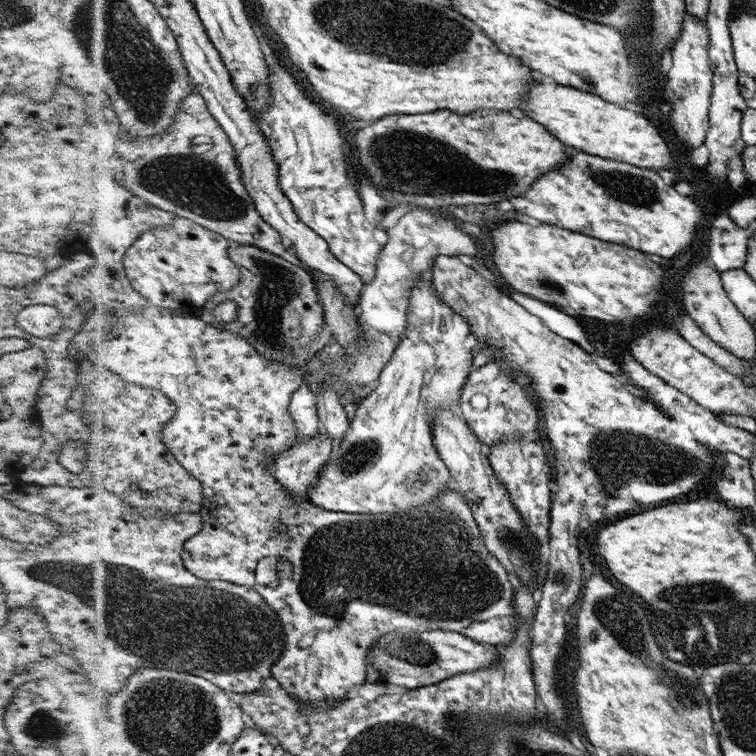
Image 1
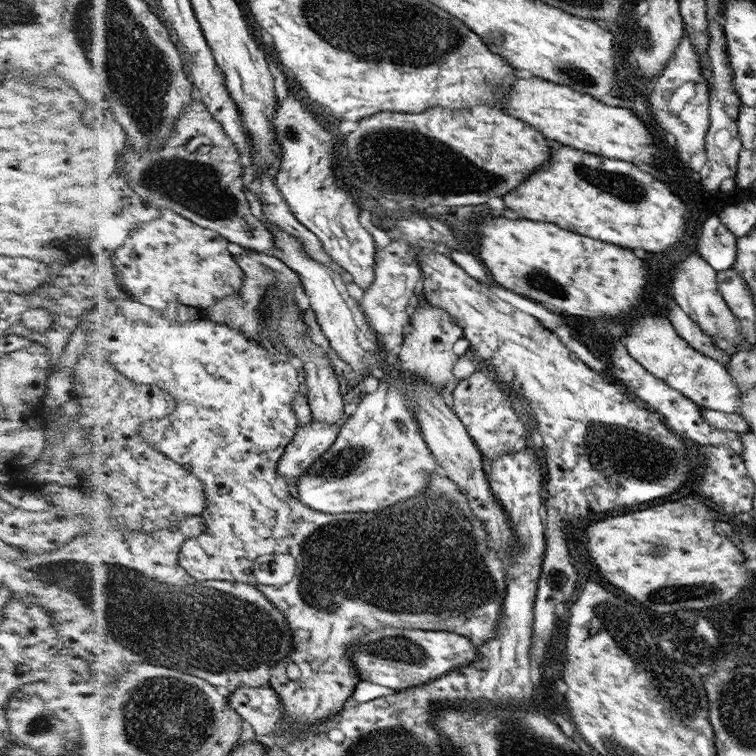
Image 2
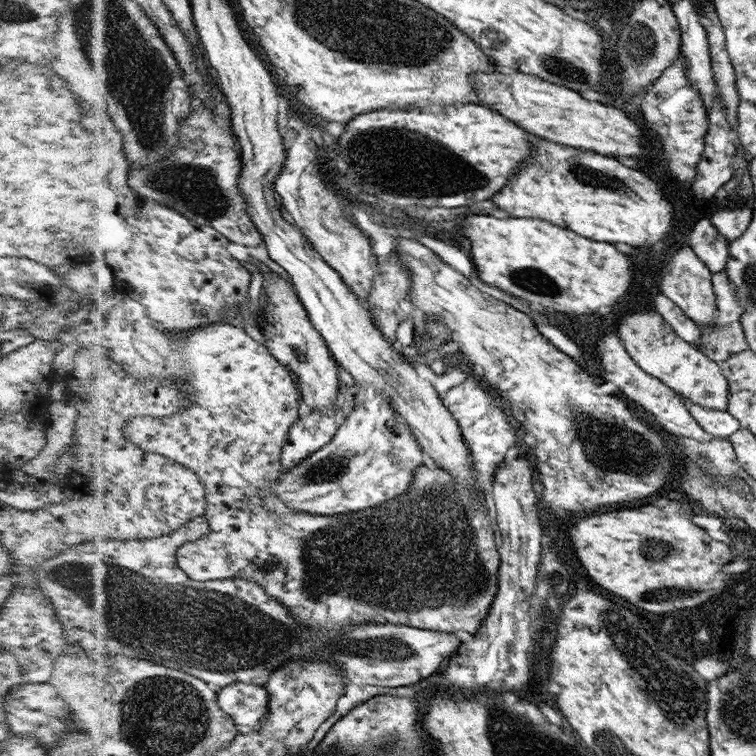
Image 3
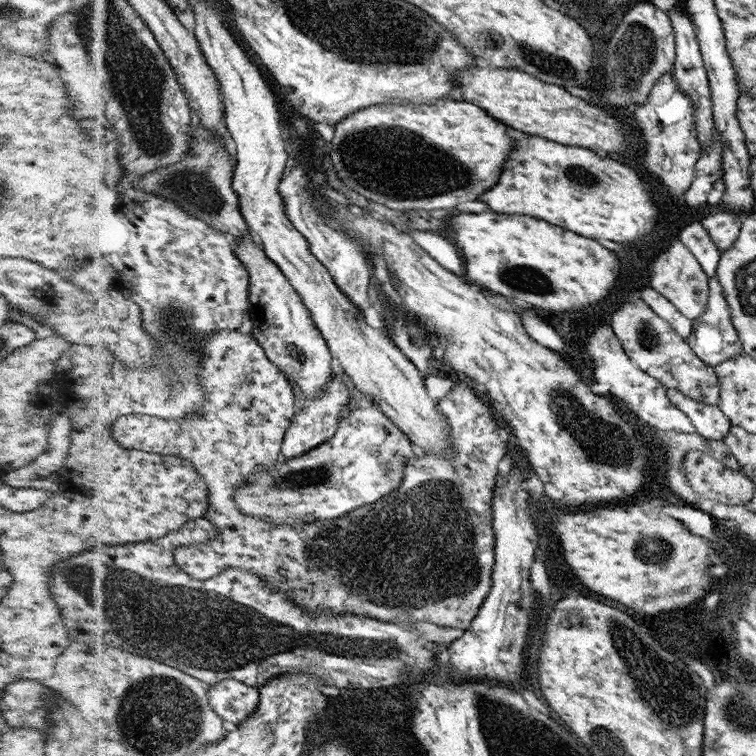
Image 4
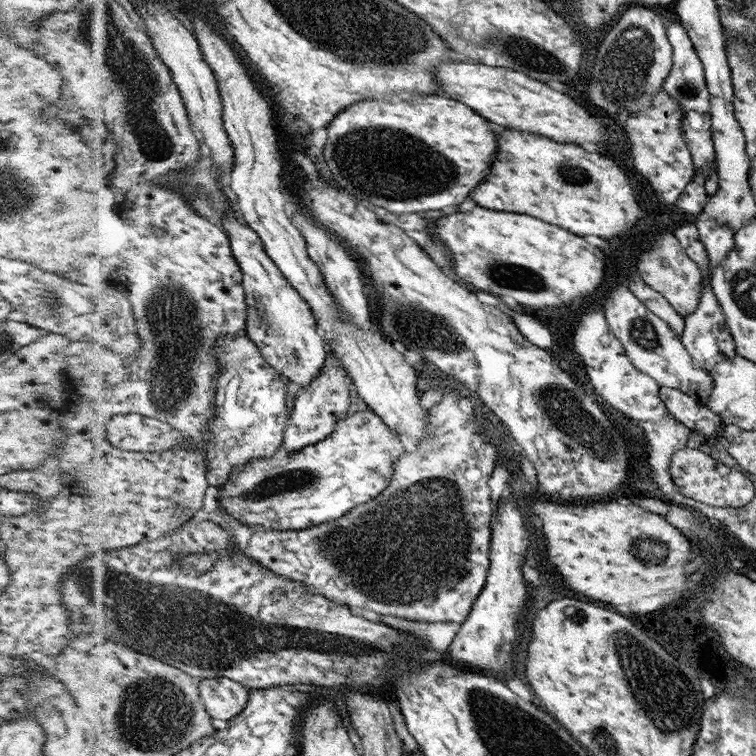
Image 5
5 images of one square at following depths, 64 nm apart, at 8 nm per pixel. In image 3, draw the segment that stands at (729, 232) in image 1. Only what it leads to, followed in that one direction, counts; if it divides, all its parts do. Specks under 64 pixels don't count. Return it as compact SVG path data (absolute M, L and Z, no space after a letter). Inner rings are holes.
M709 217L698 220L688 234L688 246L712 274L724 271L729 257L729 244L714 228Z

